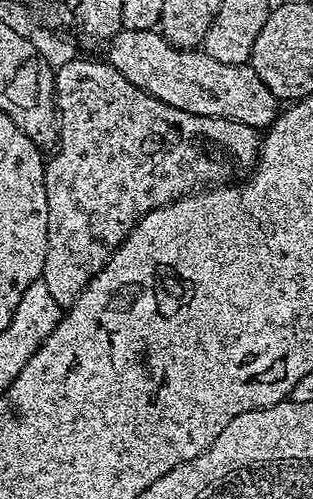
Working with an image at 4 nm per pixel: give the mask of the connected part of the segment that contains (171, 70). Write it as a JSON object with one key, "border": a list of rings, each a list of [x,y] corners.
{"border":[[[121,30],[113,40],[107,41],[106,48],[108,48],[107,63],[111,64],[114,70],[118,70],[118,74],[134,82],[134,86],[138,86],[143,92],[149,92],[155,100],[166,102],[178,110],[186,110],[199,116],[242,122],[257,130],[266,130],[276,121],[278,115],[276,96],[270,94],[270,90],[266,90],[266,82],[262,82],[262,78],[258,78],[258,74],[254,74],[254,70],[248,64],[227,64],[218,62],[218,58],[210,58],[203,50],[176,48],[156,30],[151,32]]]}

